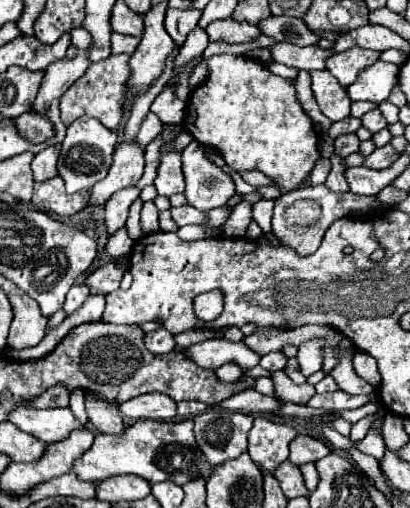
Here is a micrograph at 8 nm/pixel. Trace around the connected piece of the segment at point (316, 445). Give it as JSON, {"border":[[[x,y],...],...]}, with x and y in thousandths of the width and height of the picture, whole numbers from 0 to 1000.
{"border":[[[724,856],[710,876],[705,876],[710,892],[705,892],[705,907],[715,907],[715,915],[739,915],[739,911],[768,911],[783,900],[802,896],[807,884],[798,880],[793,868],[759,860],[759,856]]]}

